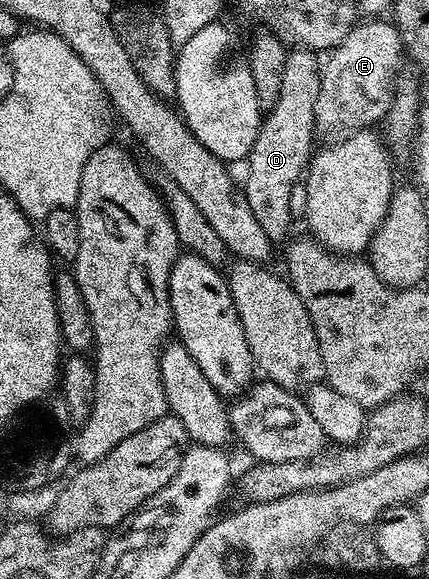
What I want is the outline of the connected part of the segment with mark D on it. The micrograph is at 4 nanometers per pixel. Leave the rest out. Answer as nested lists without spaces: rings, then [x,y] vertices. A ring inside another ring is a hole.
[[[301,47],[291,48],[287,52],[284,80],[280,82],[280,95],[276,95],[276,103],[261,118],[256,143],[252,143],[252,151],[244,165],[244,192],[248,199],[248,207],[252,207],[252,215],[256,215],[264,235],[268,235],[272,243],[282,240],[285,242],[291,236],[291,190],[294,184],[303,180],[312,150],[315,148],[315,106],[320,92],[322,70],[319,59],[317,61],[314,57],[317,56],[311,50]]]

